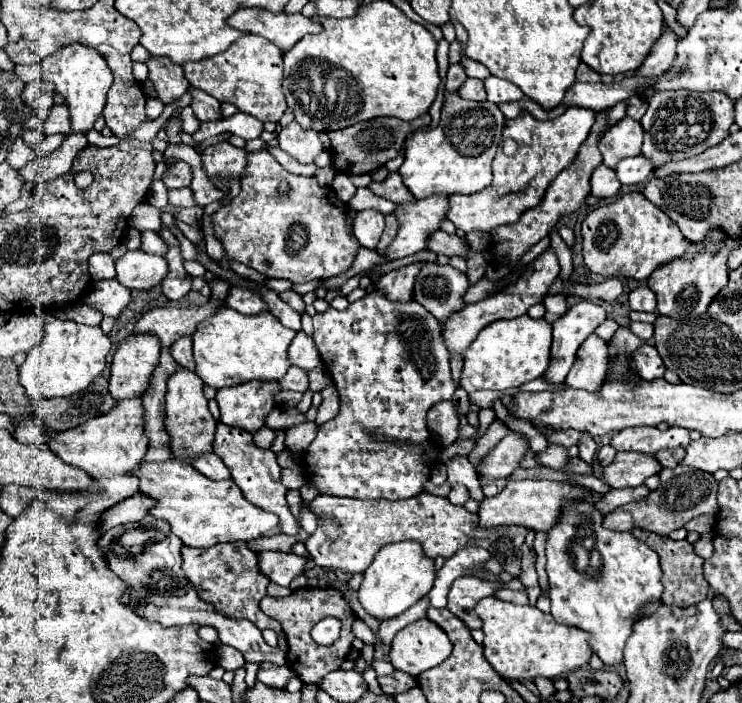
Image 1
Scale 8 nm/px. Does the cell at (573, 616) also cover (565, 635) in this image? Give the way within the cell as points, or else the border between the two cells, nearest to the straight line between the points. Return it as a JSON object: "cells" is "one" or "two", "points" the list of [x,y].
{"cells":"two","points":[[551,613],[558,624],[575,626],[575,628],[588,632],[590,634],[589,643],[594,653]]}

